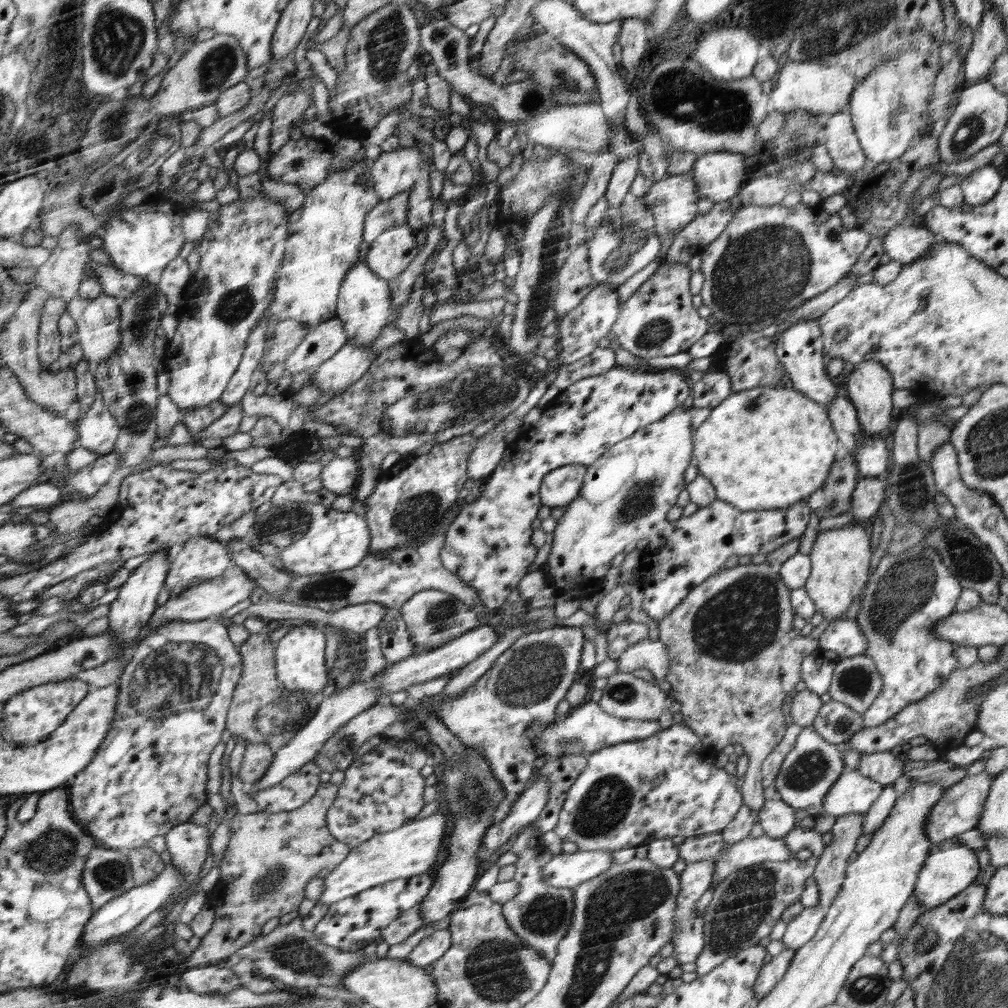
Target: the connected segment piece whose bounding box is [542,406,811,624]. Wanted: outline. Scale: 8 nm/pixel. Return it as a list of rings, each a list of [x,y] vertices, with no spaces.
[[[684,406],[672,410],[662,420],[641,428],[627,439],[616,443],[598,462],[587,467],[586,482],[579,496],[566,507],[565,516],[557,521],[556,530],[550,536],[553,540],[552,551],[548,561],[542,566],[548,579],[561,591],[574,594],[580,600],[600,593],[612,558],[620,554],[628,546],[628,542],[648,538],[651,548],[641,552],[640,567],[636,570],[640,575],[638,584],[644,591],[642,610],[660,624],[696,587],[705,583],[716,572],[722,571],[728,556],[767,555],[795,539],[800,539],[806,532],[811,517],[811,509],[806,500],[800,500],[784,509],[744,511],[735,508],[728,501],[714,499],[714,502],[699,507],[687,518],[666,522],[666,512],[676,504],[678,494],[687,488],[684,472],[692,458],[690,411],[690,408]]]

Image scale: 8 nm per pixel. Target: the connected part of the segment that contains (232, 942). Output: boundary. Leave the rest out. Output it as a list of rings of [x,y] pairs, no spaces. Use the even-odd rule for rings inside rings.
[[[330,781],[321,782],[311,800],[300,809],[277,813],[258,810],[246,815],[234,814],[231,822],[232,836],[221,866],[219,888],[220,890],[221,887],[226,888],[227,892],[222,898],[222,904],[215,908],[216,918],[212,929],[187,959],[187,968],[214,966],[226,961],[239,948],[256,939],[268,920],[298,910],[300,902],[304,901],[304,889],[308,881],[314,876],[326,877],[347,858],[348,854],[351,854],[350,845],[336,840],[327,826],[327,812],[330,811],[332,802],[335,802],[336,790],[339,790],[336,784]]]

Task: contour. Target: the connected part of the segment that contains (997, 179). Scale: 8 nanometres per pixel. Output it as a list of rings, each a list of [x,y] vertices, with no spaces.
[[[987,165],[968,174],[959,185],[964,204],[976,207],[995,198],[996,192],[1003,185],[1003,177],[997,168]]]

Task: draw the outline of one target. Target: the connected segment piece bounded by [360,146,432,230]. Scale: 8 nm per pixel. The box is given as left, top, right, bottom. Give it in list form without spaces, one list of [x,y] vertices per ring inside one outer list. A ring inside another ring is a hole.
[[[399,146],[392,152],[382,151],[376,161],[370,162],[368,171],[364,172],[364,180],[360,181],[366,181],[366,183],[372,181],[374,191],[380,196],[381,202],[391,199],[398,193],[409,191],[409,220],[406,224],[420,230],[430,220],[430,212],[432,212],[432,202],[428,202],[428,198],[430,198],[430,180],[428,180],[430,163],[432,160],[424,158],[416,146],[410,148]]]

